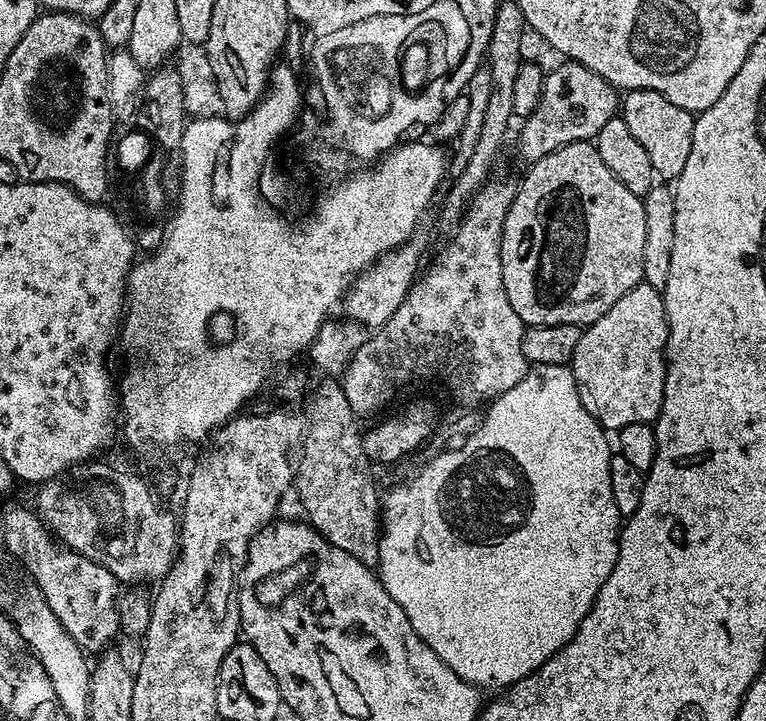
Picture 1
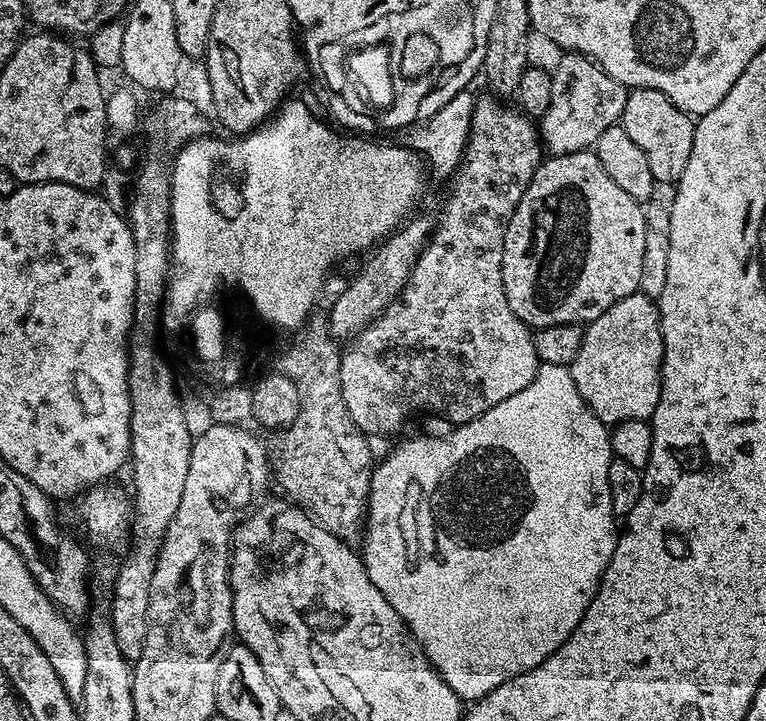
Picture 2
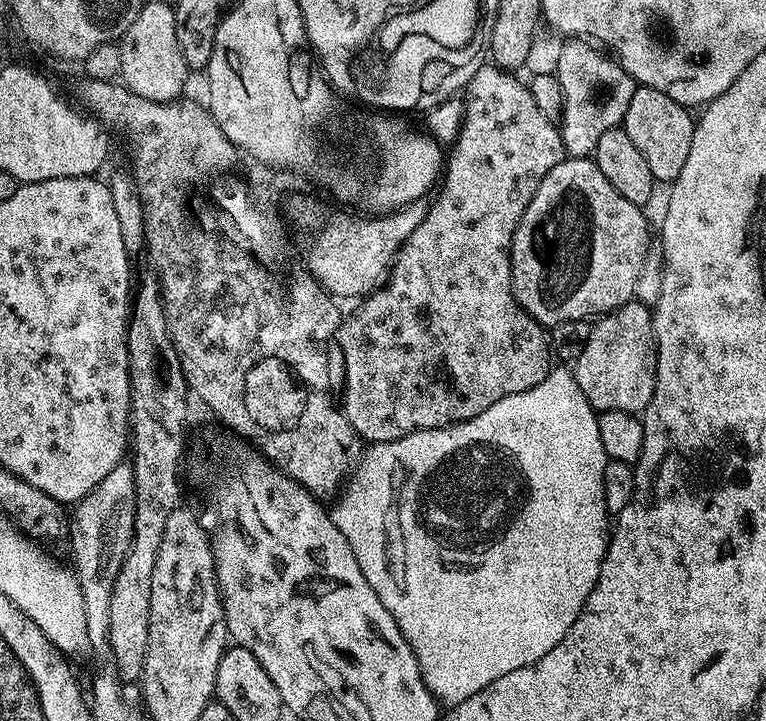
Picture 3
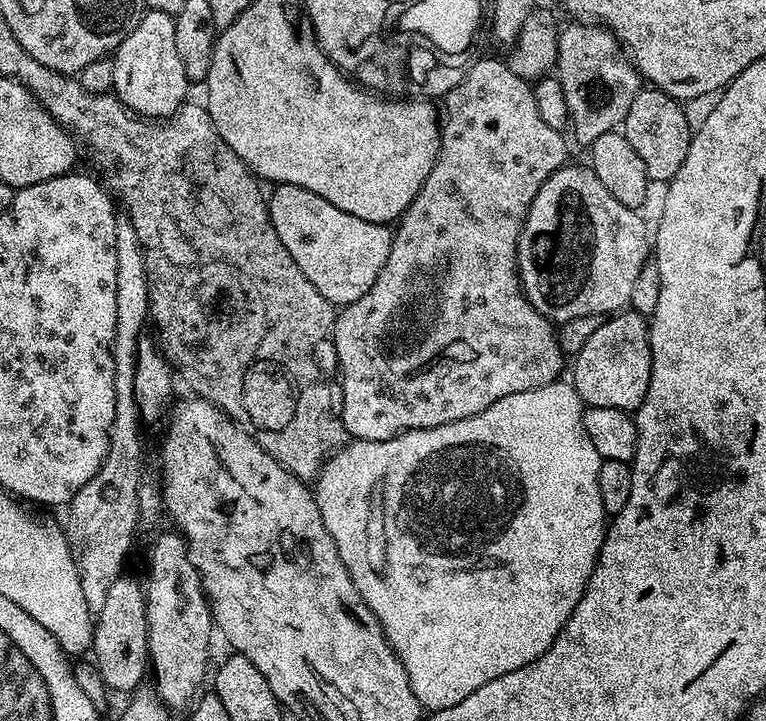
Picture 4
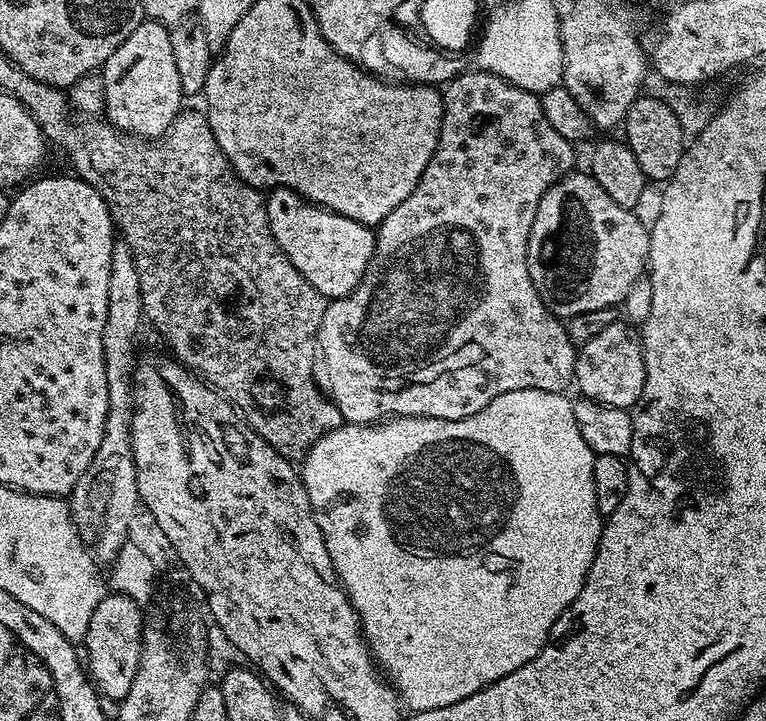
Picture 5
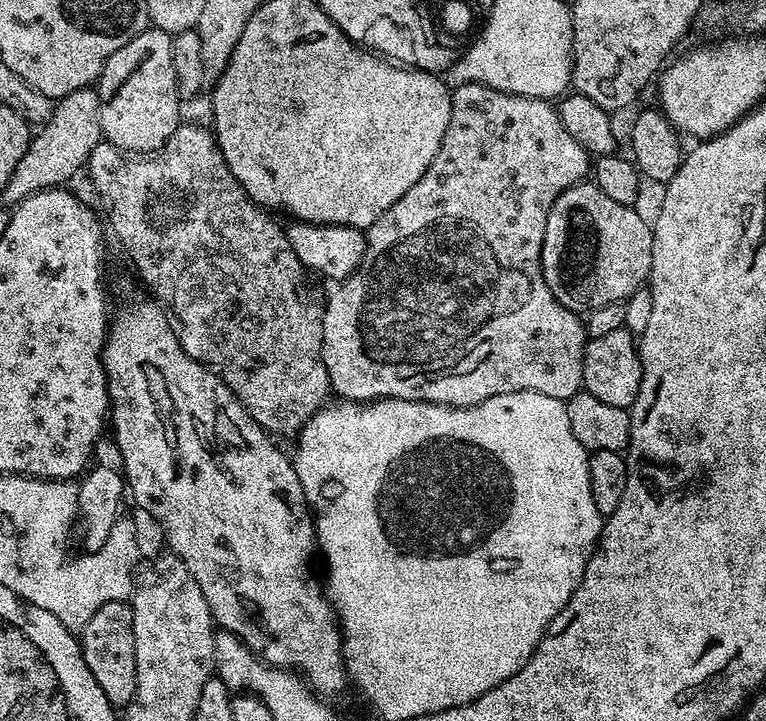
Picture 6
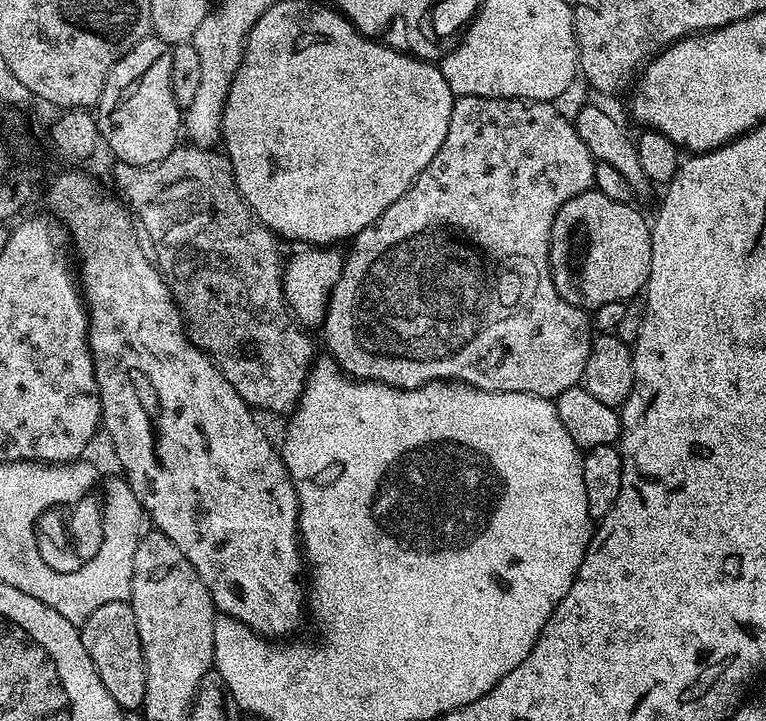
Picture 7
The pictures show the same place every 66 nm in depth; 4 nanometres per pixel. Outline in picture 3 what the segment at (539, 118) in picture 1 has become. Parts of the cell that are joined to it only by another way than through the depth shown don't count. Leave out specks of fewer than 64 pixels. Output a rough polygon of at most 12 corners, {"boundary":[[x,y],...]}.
{"boundary":[[584,38],[556,56],[564,151],[588,158],[638,85]]}

